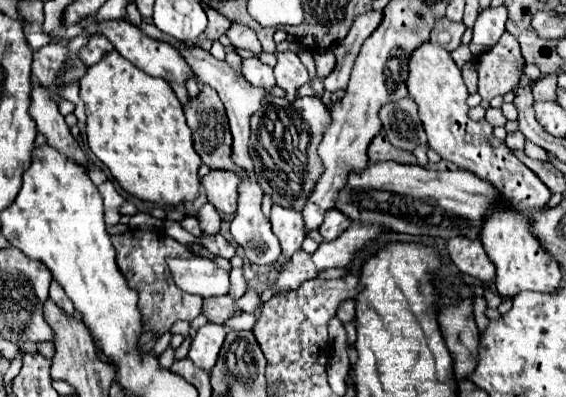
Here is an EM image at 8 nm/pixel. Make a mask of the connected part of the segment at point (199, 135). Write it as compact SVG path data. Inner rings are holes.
M204 85L200 89L198 99L192 99L190 105L184 107L186 119L188 119L188 127L192 129L192 137L194 137L194 149L196 153L202 157L202 161L210 167L210 169L228 169L238 173L238 177L242 175L242 167L238 167L232 159L230 159L230 143L232 143L232 135L230 135L230 125L226 123L226 113L222 107L222 101L218 99L218 93Z

